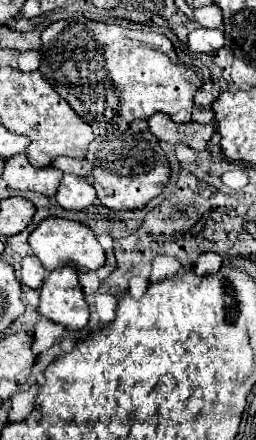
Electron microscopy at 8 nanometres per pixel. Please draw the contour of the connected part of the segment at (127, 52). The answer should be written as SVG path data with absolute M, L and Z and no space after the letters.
M84 16L74 20L58 20L50 24L42 32L42 76L54 86L54 90L72 106L72 110L86 124L116 124L120 120L132 122L136 118L148 120L156 112L168 114L176 124L190 122L192 114L192 98L196 90L202 86L202 78L182 64L178 64L178 56L174 52L172 42L156 32L140 32L128 30L116 24L92 22Z

